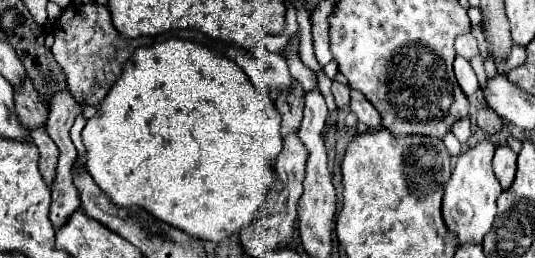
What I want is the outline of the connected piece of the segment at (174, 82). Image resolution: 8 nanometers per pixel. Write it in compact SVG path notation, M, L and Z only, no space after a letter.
M177 37L134 50L96 114L86 120L82 140L88 150L86 168L114 204L140 206L154 218L210 242L252 222L270 192L274 160L282 150L280 114L270 96L258 92L232 60Z

